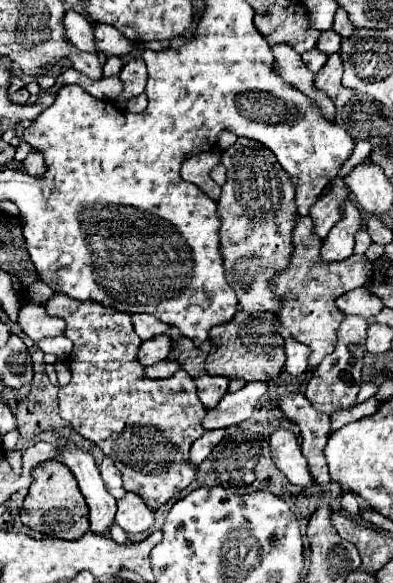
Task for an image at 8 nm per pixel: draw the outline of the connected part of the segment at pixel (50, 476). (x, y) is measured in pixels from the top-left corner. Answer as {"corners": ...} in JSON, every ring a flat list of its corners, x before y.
{"corners":[[52,459,32,469,32,483,24,499,20,519,24,525,28,525,34,531,40,531,48,537,68,539,68,541,80,539,84,531,88,531,88,505,76,485,74,475,64,463]]}

